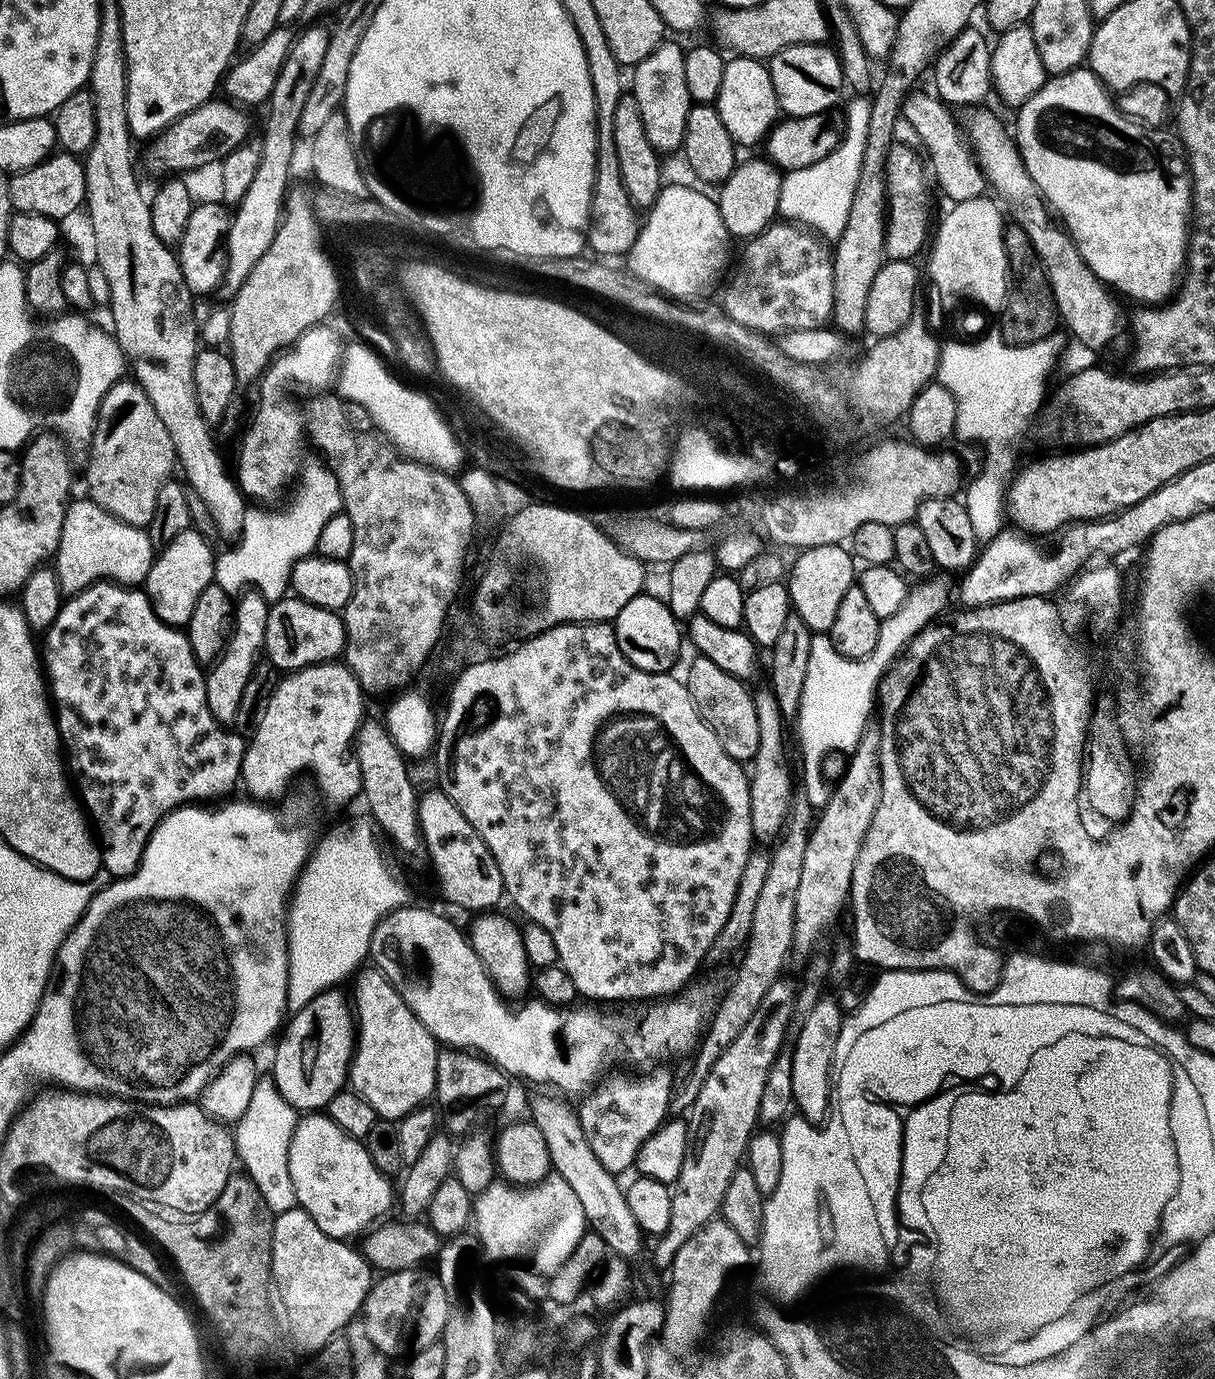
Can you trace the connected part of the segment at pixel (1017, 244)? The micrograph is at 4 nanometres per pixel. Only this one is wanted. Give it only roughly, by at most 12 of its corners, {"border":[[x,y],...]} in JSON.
{"border":[[1012,222],[1011,268],[998,316],[1006,344],[1028,347],[1058,332],[1060,312],[1036,248]]}

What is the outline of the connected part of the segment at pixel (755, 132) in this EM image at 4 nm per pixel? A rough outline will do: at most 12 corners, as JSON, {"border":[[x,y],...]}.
{"border":[[729,59],[714,107],[741,149],[782,119],[769,65]]}

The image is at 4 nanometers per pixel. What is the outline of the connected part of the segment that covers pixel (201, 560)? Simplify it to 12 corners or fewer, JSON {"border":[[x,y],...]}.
{"border":[[197,530],[157,555],[146,591],[183,629],[214,584],[217,553]]}

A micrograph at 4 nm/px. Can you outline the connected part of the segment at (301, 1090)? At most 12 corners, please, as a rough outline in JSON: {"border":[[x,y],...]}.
{"border":[[340,990],[287,1021],[270,1079],[297,1113],[350,1080],[358,1021]]}

